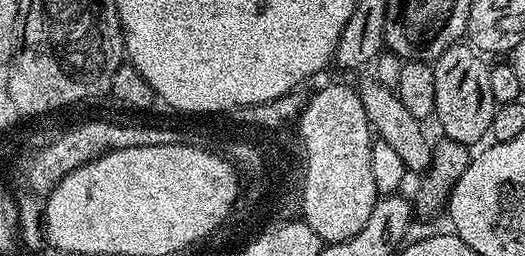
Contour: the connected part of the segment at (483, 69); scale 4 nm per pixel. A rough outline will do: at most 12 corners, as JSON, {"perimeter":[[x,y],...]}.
{"perimeter":[[464,42],[432,64],[434,120],[474,146],[498,107],[489,61]]}

